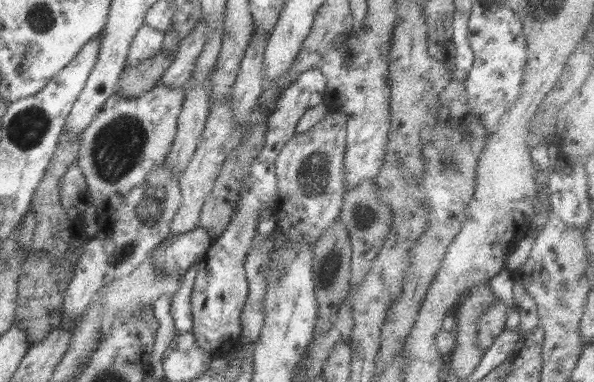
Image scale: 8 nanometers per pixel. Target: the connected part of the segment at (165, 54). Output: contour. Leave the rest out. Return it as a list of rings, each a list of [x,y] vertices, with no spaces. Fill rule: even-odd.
[[[172,27],[164,33],[163,45],[158,54],[137,65],[125,66],[120,75],[117,94],[123,97],[137,97],[159,83],[165,70],[175,59],[181,40]]]

